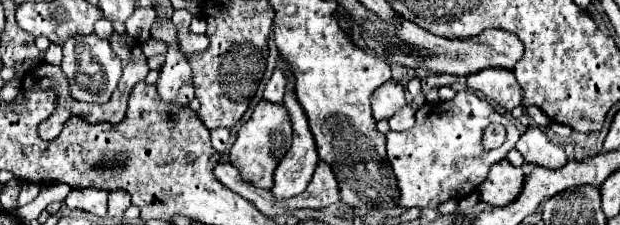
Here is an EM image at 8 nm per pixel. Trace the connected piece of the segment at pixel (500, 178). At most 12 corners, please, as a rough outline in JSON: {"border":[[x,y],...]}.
{"border":[[502,159],[478,187],[480,199],[506,207],[518,199],[526,175]]}

